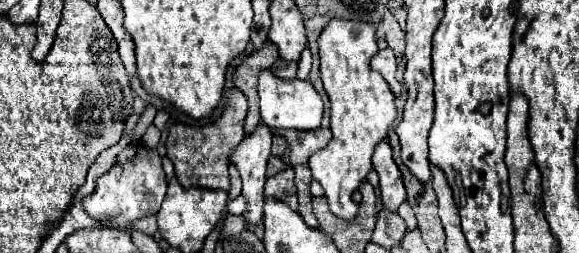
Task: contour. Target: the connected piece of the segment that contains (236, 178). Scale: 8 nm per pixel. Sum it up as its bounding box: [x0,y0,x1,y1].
[227,164,242,205]

